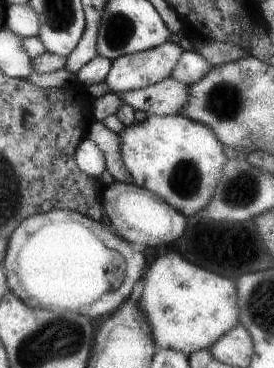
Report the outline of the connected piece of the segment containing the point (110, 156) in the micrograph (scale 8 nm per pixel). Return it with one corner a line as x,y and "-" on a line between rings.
93,120
87,137
93,140
105,154
106,170
114,180
132,184
133,176
129,174
129,170
121,160
121,136
109,130
102,121

